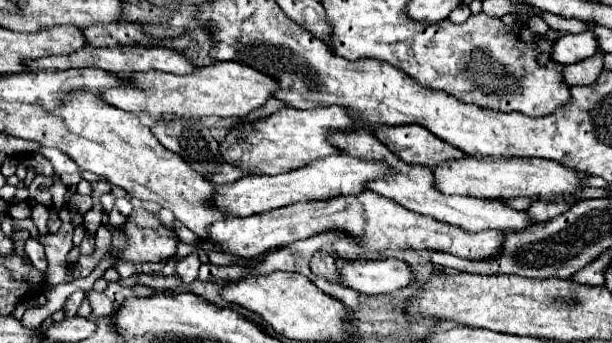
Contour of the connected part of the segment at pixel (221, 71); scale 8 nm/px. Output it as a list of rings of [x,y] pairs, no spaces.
[[[216,62],[212,66],[196,68],[192,74],[176,76],[164,72],[136,72],[130,76],[132,86],[128,88],[112,88],[104,92],[104,100],[116,108],[148,114],[158,118],[162,114],[178,114],[178,116],[246,116],[252,110],[264,106],[280,88],[276,80],[256,68],[250,68],[240,62]]]

